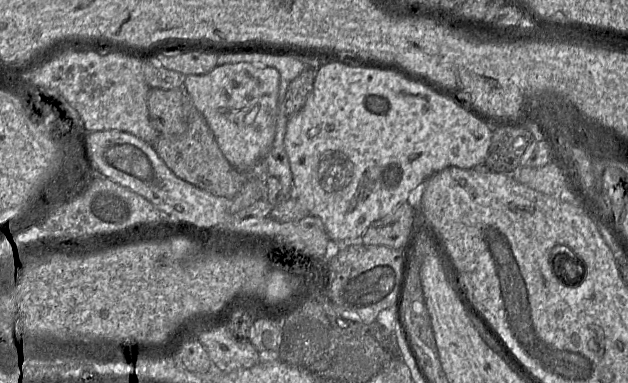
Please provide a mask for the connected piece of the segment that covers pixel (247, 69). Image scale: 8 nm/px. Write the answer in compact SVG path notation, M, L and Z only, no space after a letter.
M240 62L216 66L203 75L186 75L183 90L206 120L227 161L238 171L251 172L267 155L275 137L280 75L273 67Z

